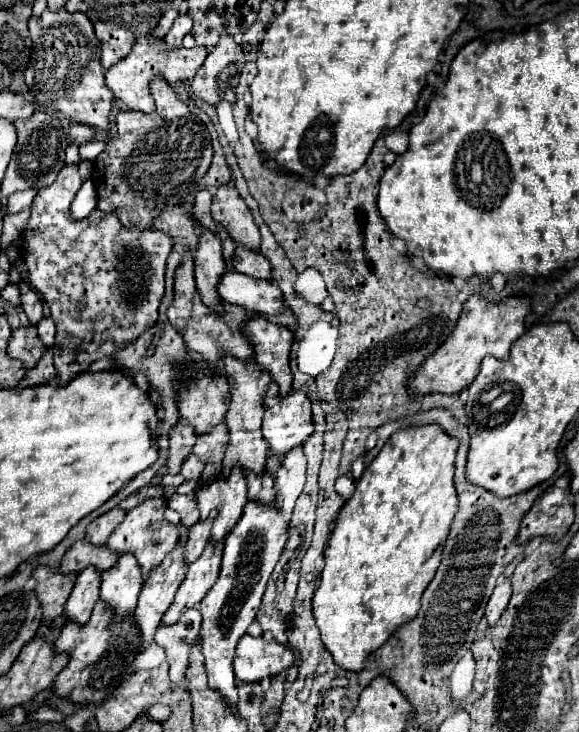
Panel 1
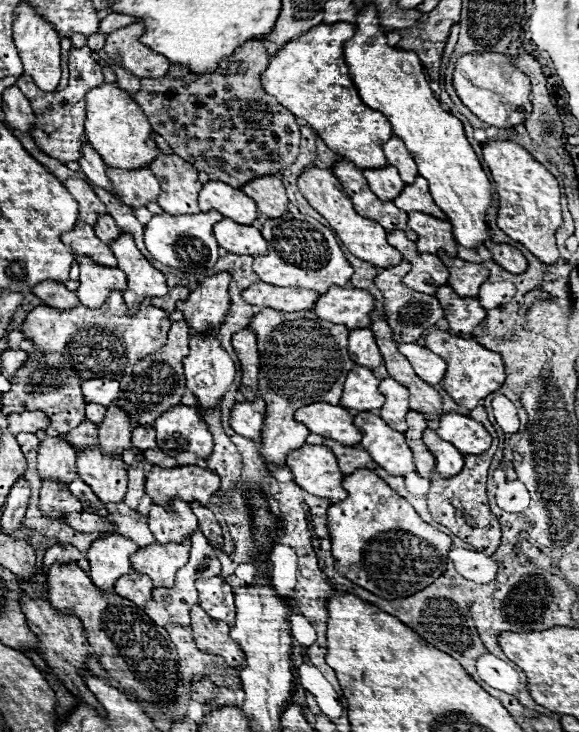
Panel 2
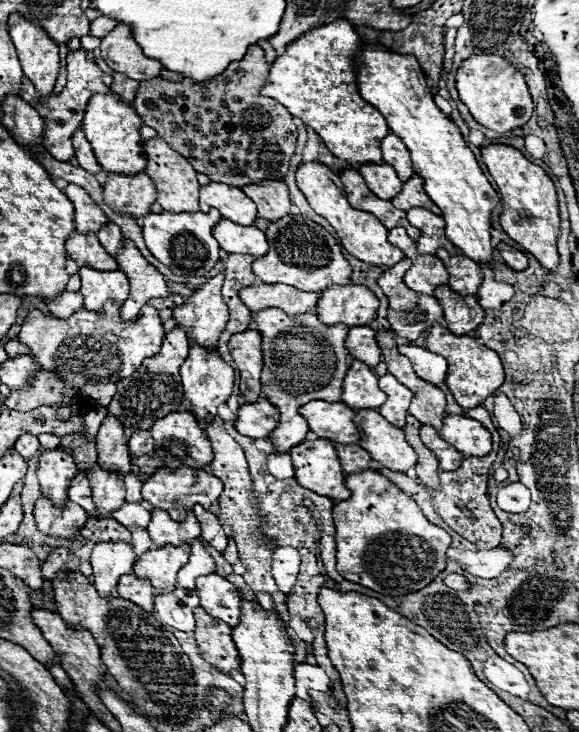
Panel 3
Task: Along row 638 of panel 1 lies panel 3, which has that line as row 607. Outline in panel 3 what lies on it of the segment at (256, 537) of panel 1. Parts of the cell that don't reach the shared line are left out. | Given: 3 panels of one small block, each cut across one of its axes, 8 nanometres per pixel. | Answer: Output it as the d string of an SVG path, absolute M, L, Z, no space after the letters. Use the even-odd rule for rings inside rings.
M208 574L196 578L196 592L200 596L200 606L212 616L230 626L240 622L240 600L242 594L222 576Z

